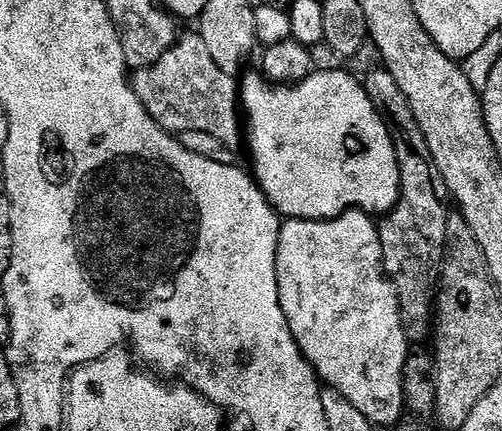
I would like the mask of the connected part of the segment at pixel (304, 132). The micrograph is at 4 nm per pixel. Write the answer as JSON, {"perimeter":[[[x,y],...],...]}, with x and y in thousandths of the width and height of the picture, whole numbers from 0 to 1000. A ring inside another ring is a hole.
{"perimeter":[[[627,162],[596,195],[576,200],[540,193],[520,172],[488,176],[478,186],[478,241],[494,281],[494,343],[498,334],[498,362],[506,369],[502,406],[556,503],[665,510],[699,487],[775,497],[793,476],[797,394],[785,332],[711,174],[689,162]]]}

